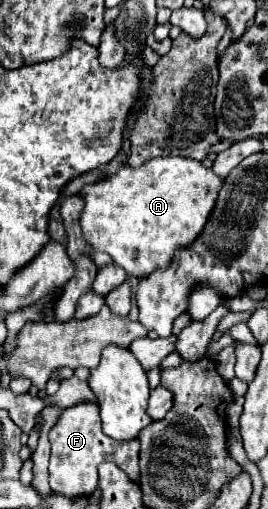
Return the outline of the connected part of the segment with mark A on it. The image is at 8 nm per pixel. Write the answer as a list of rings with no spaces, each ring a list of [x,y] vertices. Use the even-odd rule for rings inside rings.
[[[168,156],[168,158],[154,158],[138,168],[130,168],[124,164],[122,170],[114,174],[114,178],[94,182],[82,188],[82,196],[86,202],[80,216],[84,240],[90,248],[110,254],[112,260],[118,266],[122,266],[128,276],[144,278],[154,270],[168,268],[178,248],[188,248],[190,244],[194,244],[194,240],[200,236],[204,224],[210,218],[220,188],[222,180],[198,160]]]

